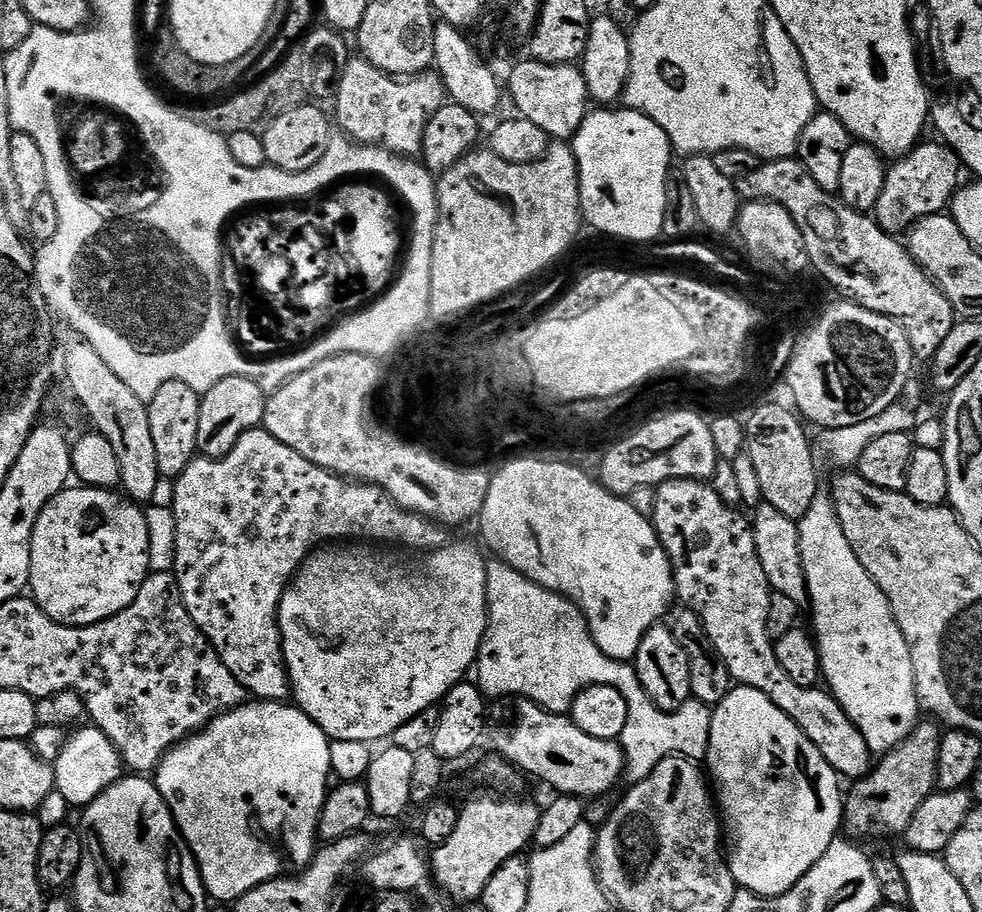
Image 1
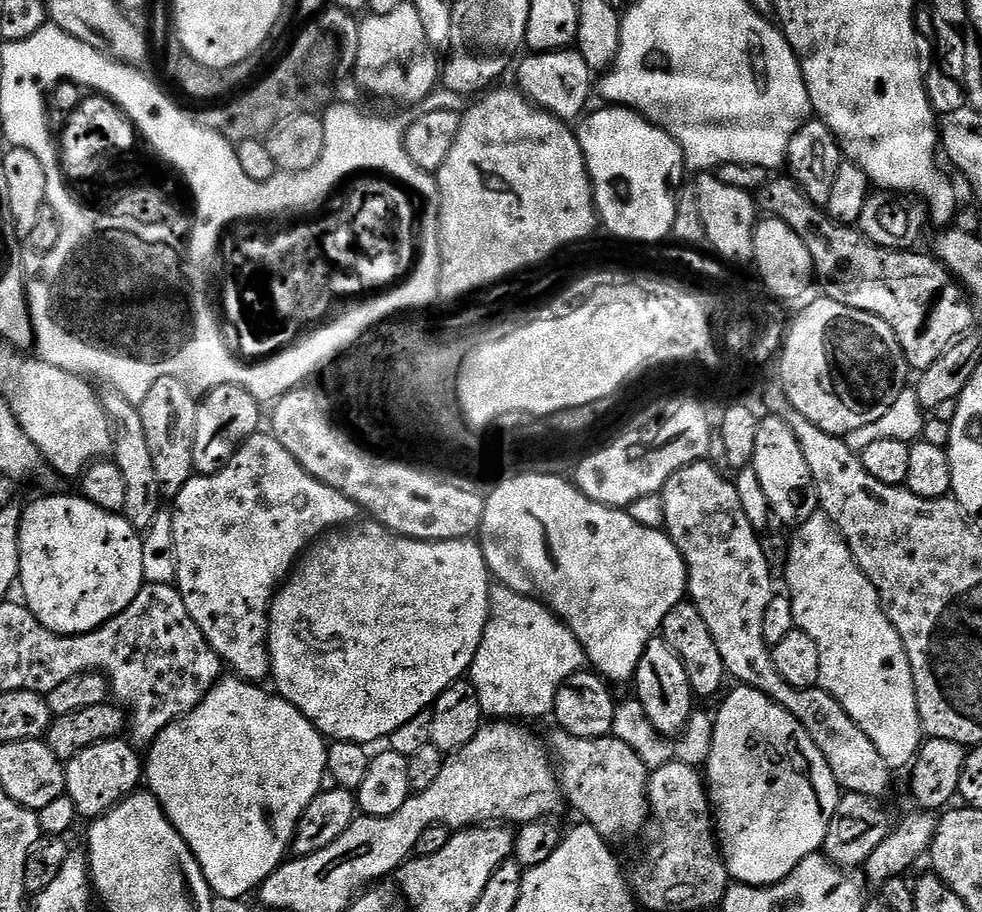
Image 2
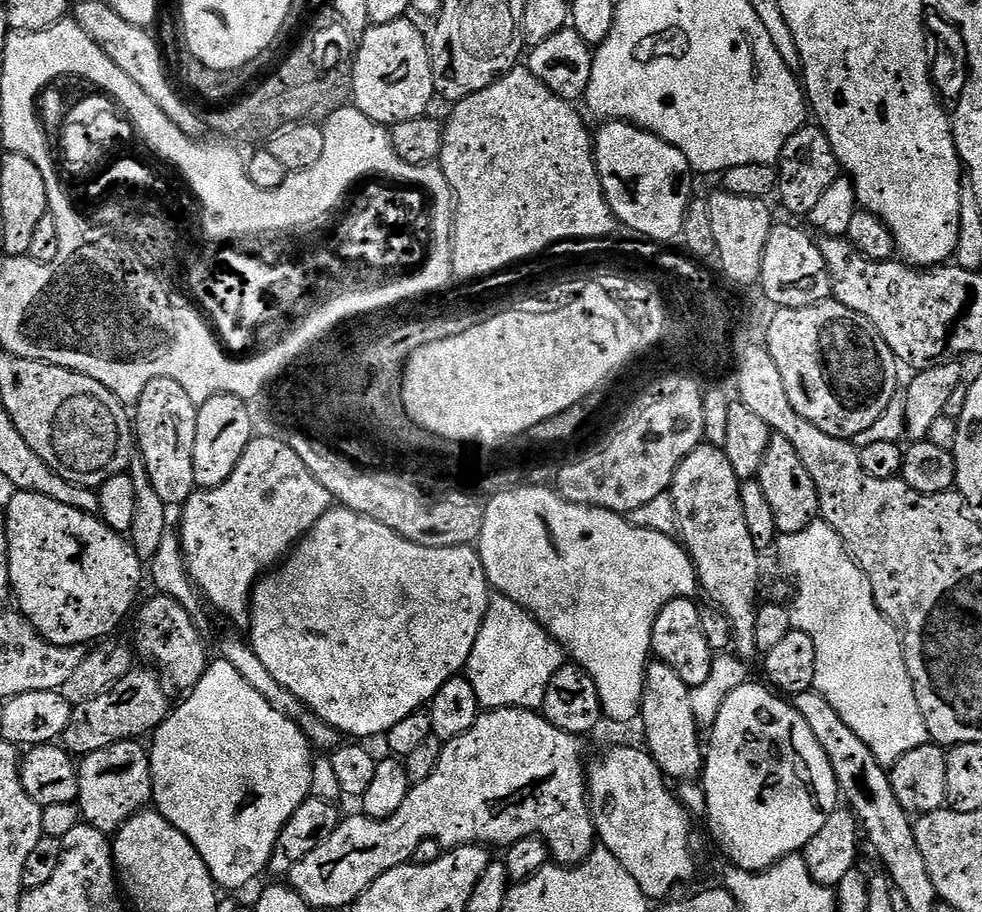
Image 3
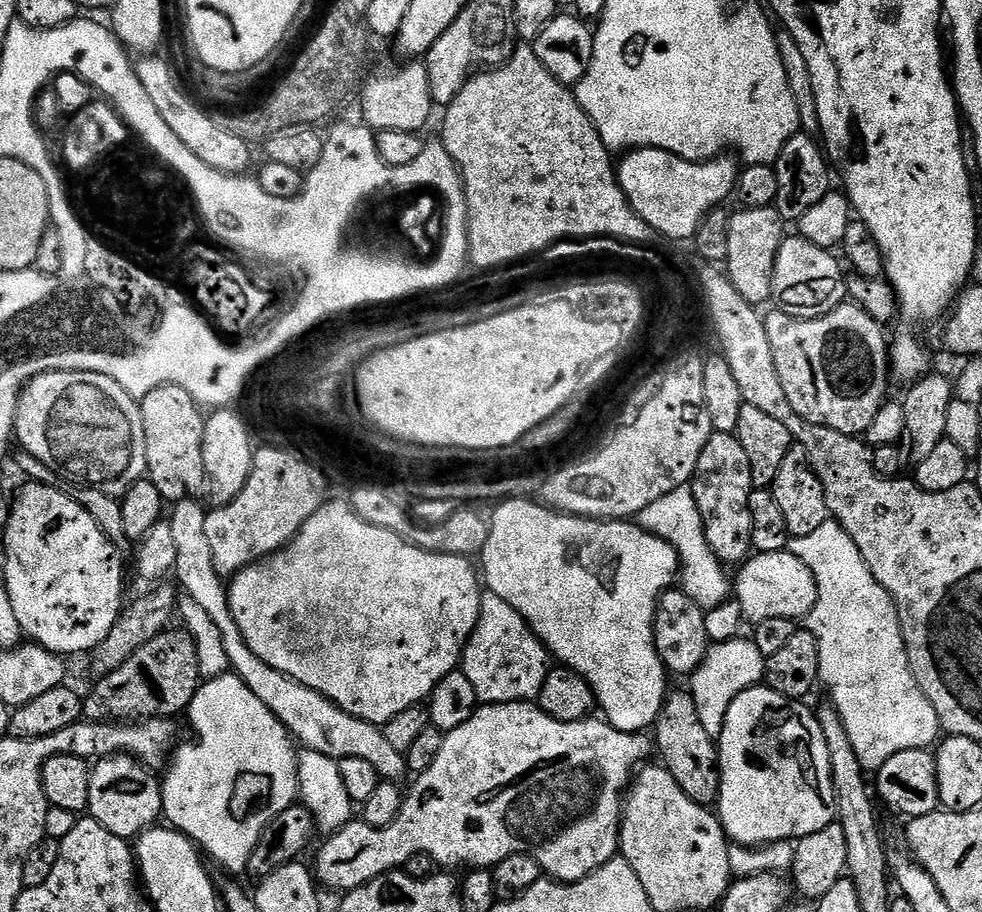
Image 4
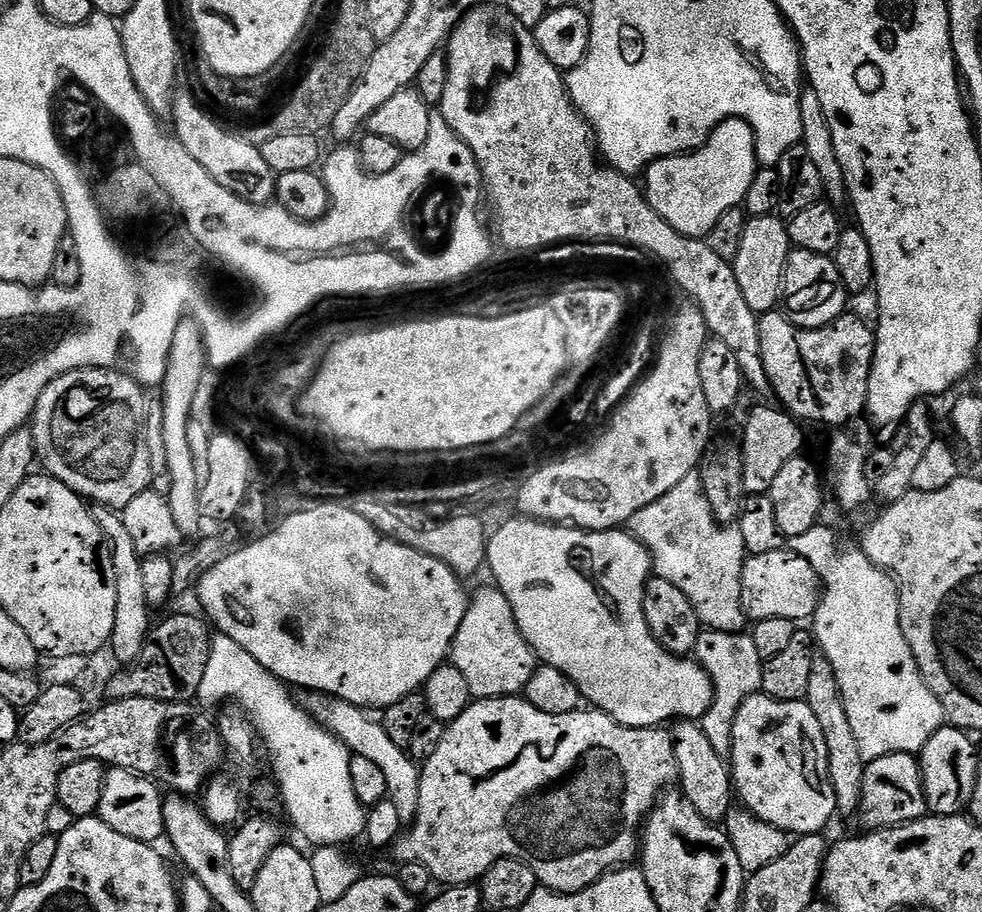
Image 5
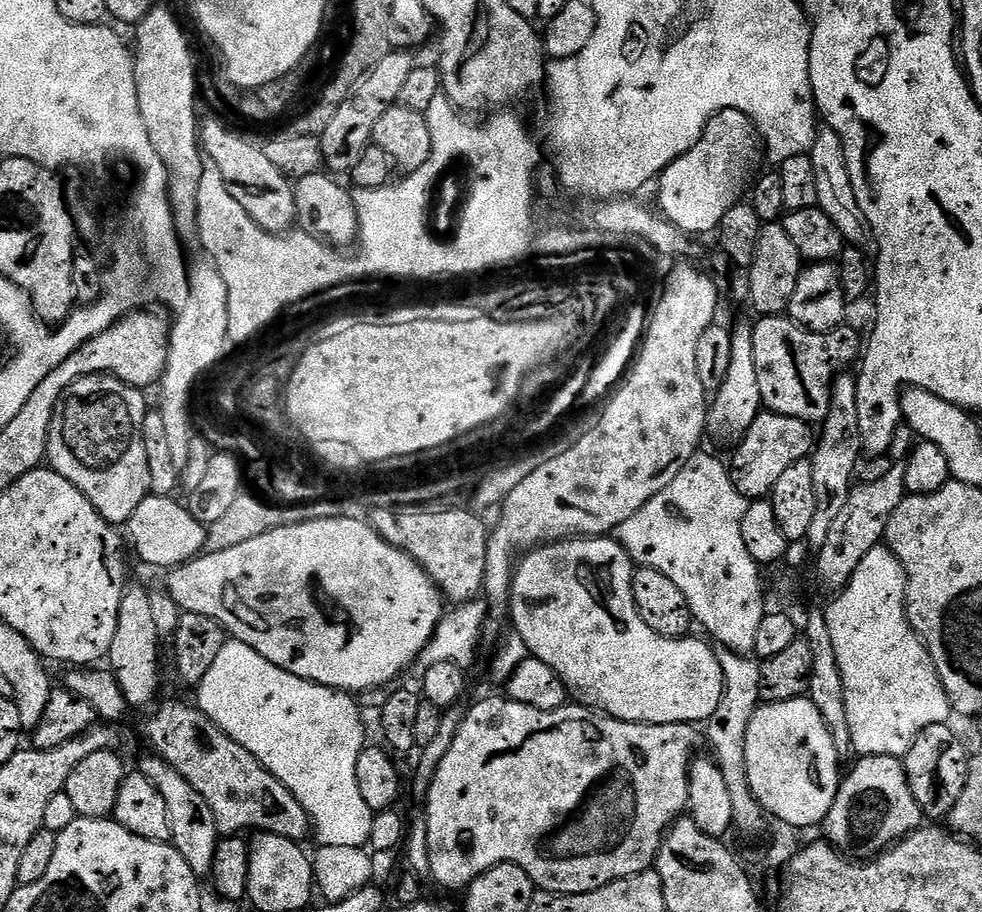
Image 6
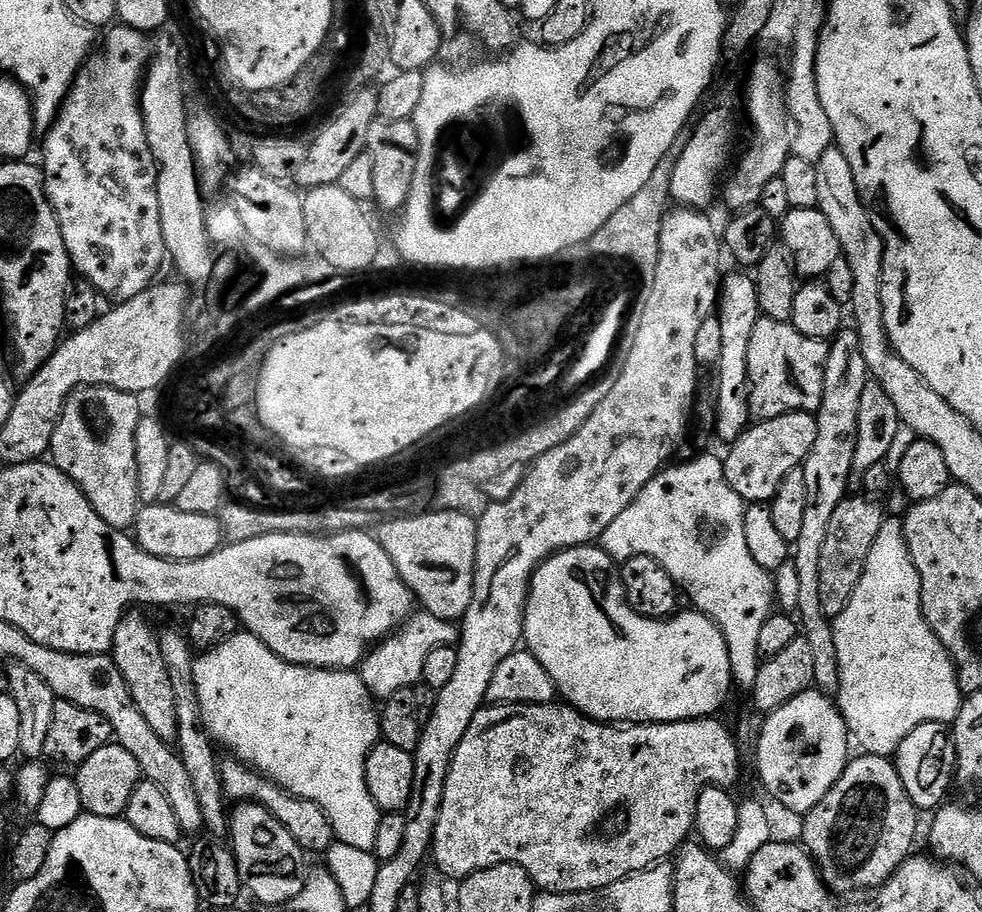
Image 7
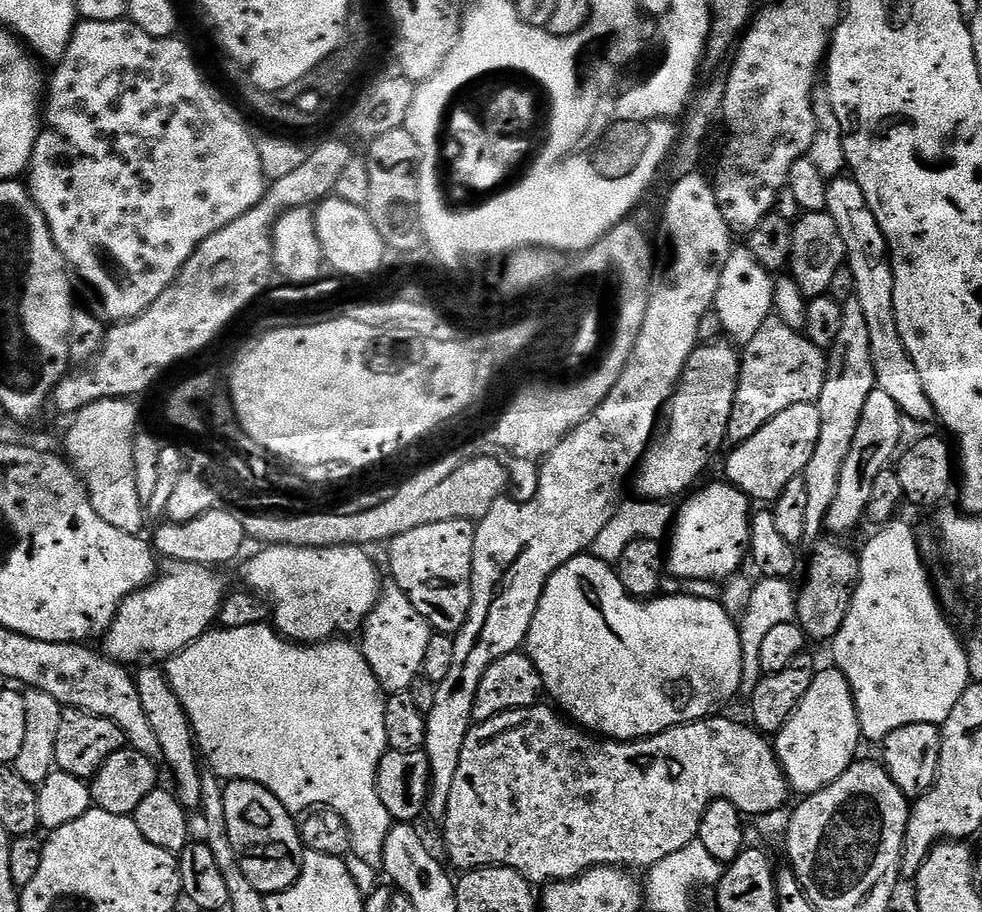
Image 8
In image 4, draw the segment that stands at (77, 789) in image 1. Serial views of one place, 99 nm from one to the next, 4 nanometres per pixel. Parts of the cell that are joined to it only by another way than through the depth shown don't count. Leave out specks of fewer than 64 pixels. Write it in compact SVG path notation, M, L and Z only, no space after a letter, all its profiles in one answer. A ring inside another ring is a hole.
M123 754L106 756L92 764L87 815L106 826L110 834L129 842L135 841L141 832L147 832L161 819L163 811L162 784L153 769Z

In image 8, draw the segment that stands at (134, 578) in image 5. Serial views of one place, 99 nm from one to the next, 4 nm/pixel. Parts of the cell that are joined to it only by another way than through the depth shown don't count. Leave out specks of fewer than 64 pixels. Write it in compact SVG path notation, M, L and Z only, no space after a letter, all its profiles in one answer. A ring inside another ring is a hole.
M140 666L135 669L134 679L138 686L138 699L146 709L146 719L154 729L154 738L158 738L160 747L160 760L172 771L172 780L176 797L180 804L189 810L200 807L200 777L201 769L196 769L198 764L198 749L196 738L192 735L192 723L174 690L168 681L167 671L160 666Z

